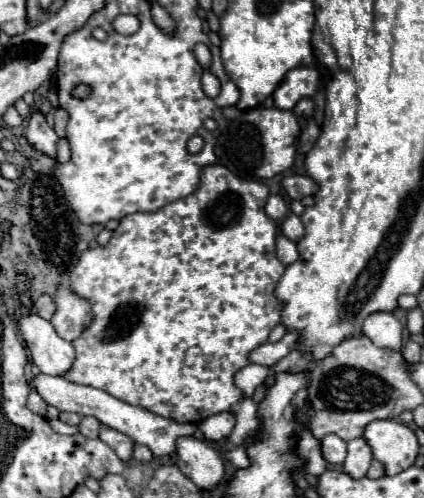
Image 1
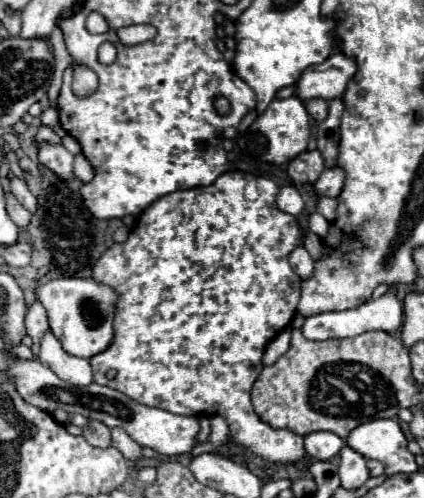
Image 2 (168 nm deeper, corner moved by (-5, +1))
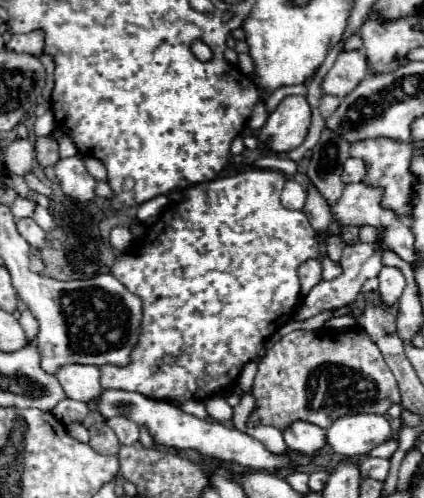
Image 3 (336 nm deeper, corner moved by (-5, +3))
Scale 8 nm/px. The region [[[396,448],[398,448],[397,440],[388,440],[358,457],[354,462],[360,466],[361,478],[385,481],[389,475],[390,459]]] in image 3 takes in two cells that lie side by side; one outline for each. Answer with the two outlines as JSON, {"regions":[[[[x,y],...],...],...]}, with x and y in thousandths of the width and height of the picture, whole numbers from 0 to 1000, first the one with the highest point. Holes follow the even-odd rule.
{"regions":[[[[915,884],[901,894],[892,894],[868,906],[868,910],[844,918],[835,928],[840,932],[851,932],[861,922],[868,920],[901,920],[901,922],[922,922],[929,908],[934,908],[934,900],[939,900],[936,884]]],[[[868,920],[847,932],[851,960],[887,962],[887,966],[908,966],[917,954],[920,924],[901,920]]]]}

